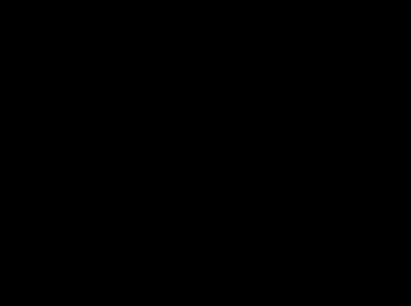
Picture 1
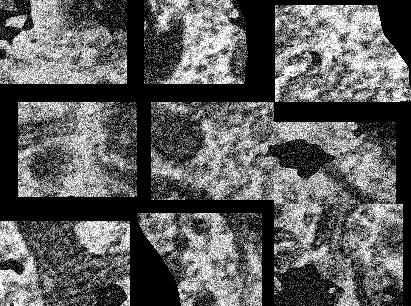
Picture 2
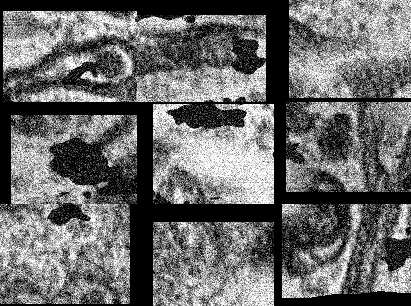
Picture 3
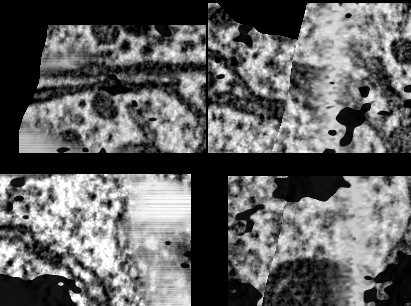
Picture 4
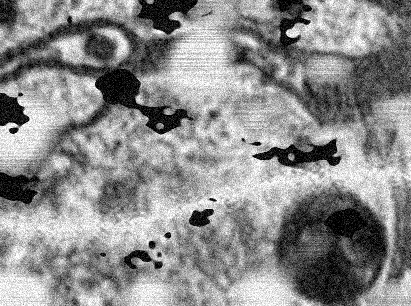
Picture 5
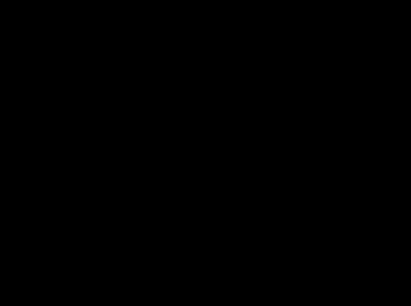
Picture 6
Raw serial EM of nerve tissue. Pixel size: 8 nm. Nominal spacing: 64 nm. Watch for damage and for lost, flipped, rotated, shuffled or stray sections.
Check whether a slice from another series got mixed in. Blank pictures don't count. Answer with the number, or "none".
none

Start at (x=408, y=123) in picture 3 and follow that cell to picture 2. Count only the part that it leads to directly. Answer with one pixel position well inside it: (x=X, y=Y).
(x=99, y=235)

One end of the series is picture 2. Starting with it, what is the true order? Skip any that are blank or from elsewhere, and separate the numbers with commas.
2, 3, 5, 4

